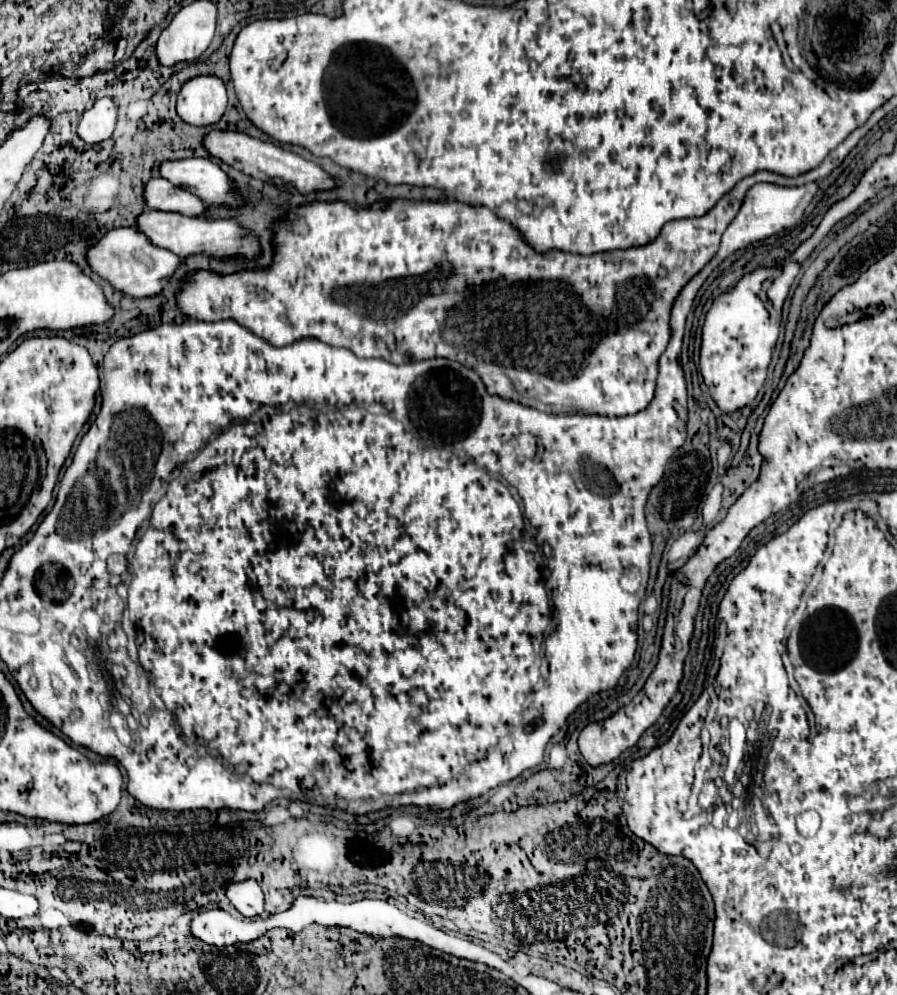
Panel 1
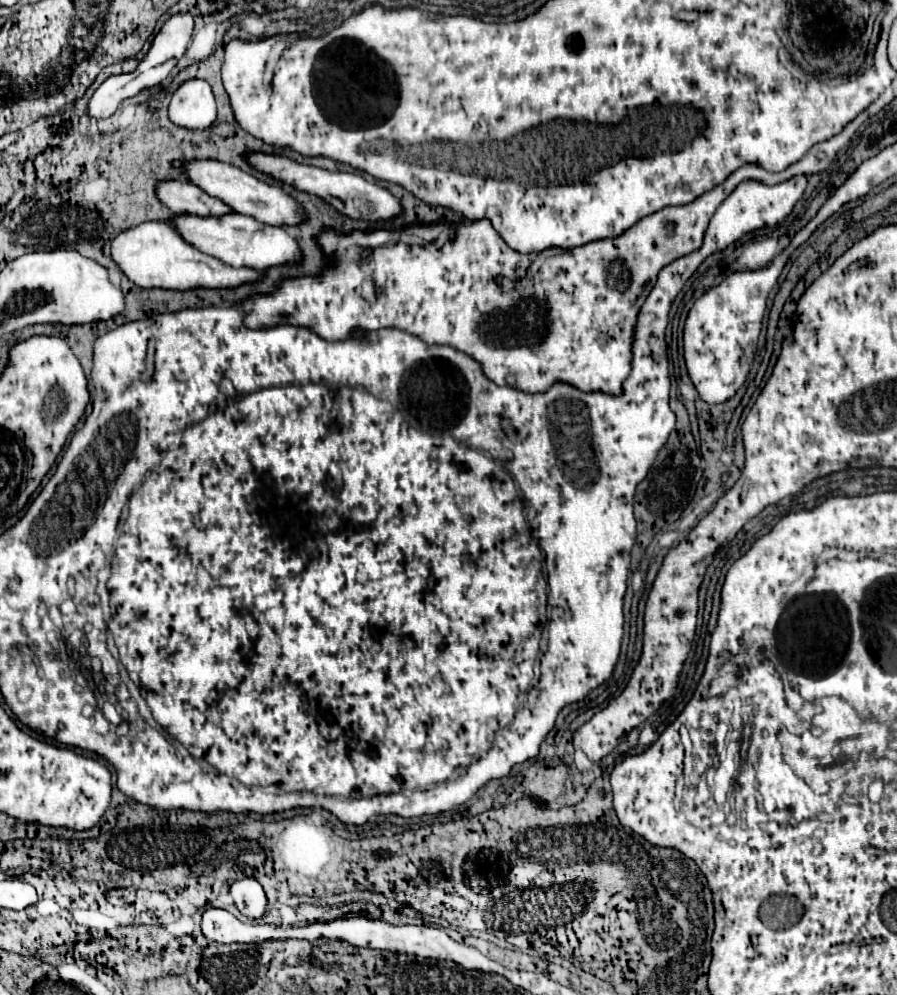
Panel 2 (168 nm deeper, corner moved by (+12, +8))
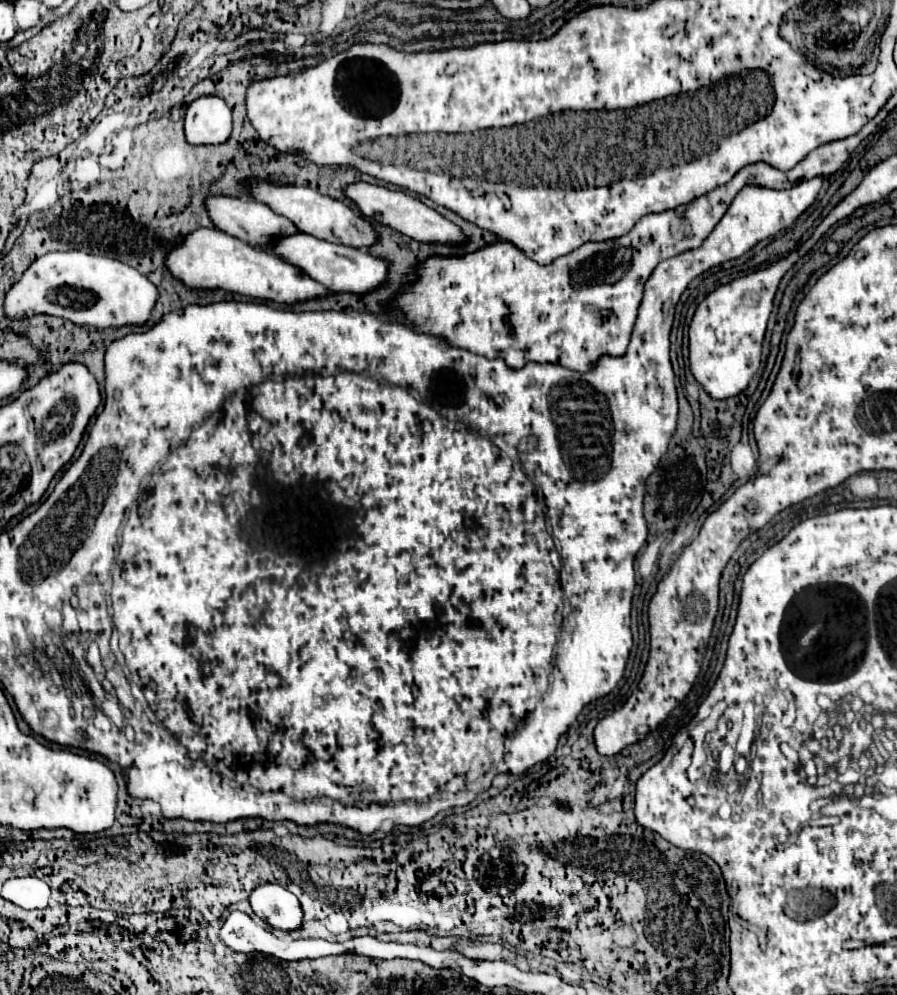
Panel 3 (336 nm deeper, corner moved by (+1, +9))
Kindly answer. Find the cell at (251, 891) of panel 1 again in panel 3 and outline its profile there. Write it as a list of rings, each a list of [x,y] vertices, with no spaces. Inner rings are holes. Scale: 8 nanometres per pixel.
[[[260,884],[250,894],[250,906],[256,916],[278,930],[296,930],[302,920],[298,898],[280,884]]]

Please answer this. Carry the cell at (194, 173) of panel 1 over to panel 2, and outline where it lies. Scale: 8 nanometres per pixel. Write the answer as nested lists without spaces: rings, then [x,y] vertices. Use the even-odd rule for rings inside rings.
[[[207,159],[205,163],[189,163],[189,181],[197,183],[197,187],[201,187],[213,197],[225,199],[225,203],[229,203],[229,207],[233,207],[235,213],[251,215],[261,223],[277,227],[297,227],[305,221],[303,207],[295,201],[293,195],[289,195],[279,185],[269,185],[229,163],[217,163],[211,159]]]

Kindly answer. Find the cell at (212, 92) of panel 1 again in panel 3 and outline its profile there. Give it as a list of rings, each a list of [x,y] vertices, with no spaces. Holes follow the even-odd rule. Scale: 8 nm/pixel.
[[[200,96],[186,108],[184,132],[190,144],[222,144],[232,132],[228,104],[216,96]]]

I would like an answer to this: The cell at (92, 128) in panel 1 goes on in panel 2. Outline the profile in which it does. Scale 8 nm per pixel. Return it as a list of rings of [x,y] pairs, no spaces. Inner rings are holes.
[[[185,13],[185,15],[173,15],[163,27],[161,31],[155,35],[153,45],[147,53],[147,57],[137,65],[137,69],[133,73],[121,73],[121,75],[113,75],[109,79],[105,79],[101,83],[101,87],[95,91],[95,95],[89,101],[89,115],[95,119],[105,119],[109,115],[113,115],[117,111],[117,107],[121,105],[121,101],[131,99],[135,95],[139,95],[141,91],[147,91],[151,87],[161,85],[169,73],[173,71],[173,67],[177,65],[177,61],[183,57],[187,43],[191,39],[191,31],[193,31],[193,15]]]

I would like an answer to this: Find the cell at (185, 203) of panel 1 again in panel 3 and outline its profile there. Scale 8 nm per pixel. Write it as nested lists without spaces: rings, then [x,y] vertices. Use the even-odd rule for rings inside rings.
[[[210,194],[206,200],[204,200],[204,206],[208,210],[208,216],[210,220],[214,222],[214,226],[242,242],[248,242],[250,246],[260,246],[260,248],[266,248],[266,244],[276,238],[276,236],[288,236],[288,234],[294,234],[298,232],[296,226],[284,218],[284,216],[278,216],[274,214],[266,204],[262,202],[256,202],[256,200],[250,200],[250,198],[228,198],[228,196],[214,196]]]

